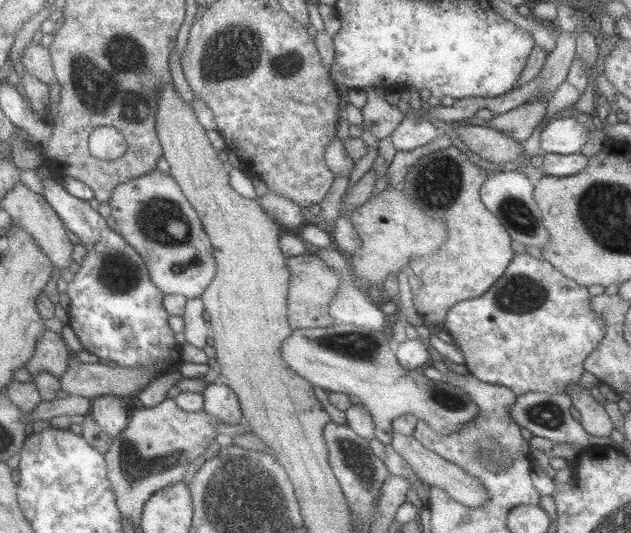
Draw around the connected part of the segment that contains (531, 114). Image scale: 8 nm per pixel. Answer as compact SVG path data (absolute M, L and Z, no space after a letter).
M547 100L525 102L513 110L494 116L489 126L524 143L537 126L543 125L548 120L547 106Z

